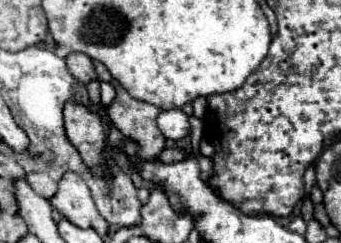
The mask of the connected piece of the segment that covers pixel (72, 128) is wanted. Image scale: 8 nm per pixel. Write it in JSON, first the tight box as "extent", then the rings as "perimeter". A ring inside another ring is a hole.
{"extent":[64,102,108,174],"perimeter":[[[66,102],[64,118],[66,118],[66,136],[78,148],[86,166],[90,166],[92,172],[96,174],[100,172],[108,174],[106,164],[100,160],[102,150],[106,148],[106,134],[100,114],[90,112],[78,102]]]}

